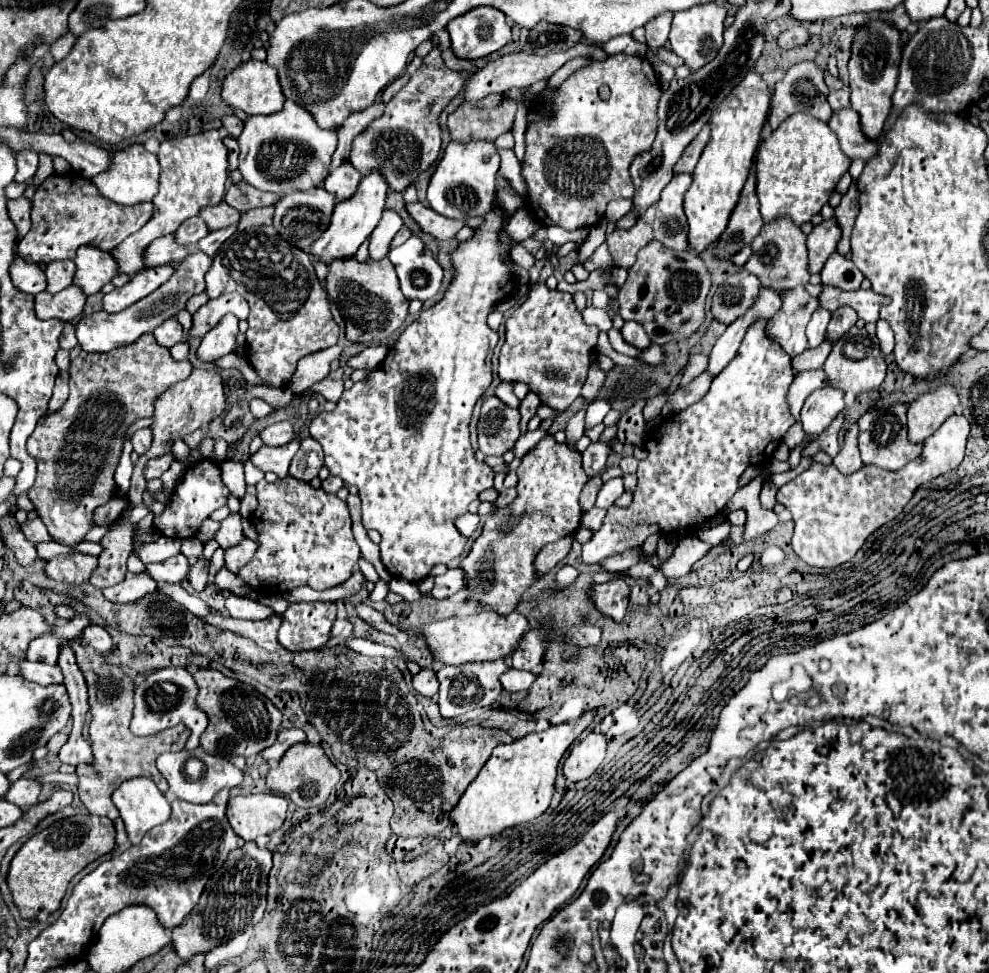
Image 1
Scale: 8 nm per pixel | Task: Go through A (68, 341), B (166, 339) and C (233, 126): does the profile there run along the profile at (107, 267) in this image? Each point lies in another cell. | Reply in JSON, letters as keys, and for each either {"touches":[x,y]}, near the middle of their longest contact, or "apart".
{"A":"apart","B":"apart","C":"apart"}

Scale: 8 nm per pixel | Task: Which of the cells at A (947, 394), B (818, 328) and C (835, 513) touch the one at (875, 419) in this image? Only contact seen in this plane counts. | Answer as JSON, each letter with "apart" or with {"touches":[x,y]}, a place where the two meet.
{"A":{"touches":[907,428]},"B":"apart","C":{"touches":[897,469]}}

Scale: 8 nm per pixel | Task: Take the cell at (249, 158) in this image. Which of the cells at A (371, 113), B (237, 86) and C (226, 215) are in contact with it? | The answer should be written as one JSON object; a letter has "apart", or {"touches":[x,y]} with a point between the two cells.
{"A":{"touches":[334,150]},"B":{"touches":[269,113]},"C":"apart"}

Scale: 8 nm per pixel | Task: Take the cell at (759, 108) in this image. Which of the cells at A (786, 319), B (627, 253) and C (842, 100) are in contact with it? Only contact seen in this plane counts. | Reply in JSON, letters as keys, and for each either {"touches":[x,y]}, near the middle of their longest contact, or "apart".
{"A":"apart","B":{"touches":[685,213]},"C":"apart"}

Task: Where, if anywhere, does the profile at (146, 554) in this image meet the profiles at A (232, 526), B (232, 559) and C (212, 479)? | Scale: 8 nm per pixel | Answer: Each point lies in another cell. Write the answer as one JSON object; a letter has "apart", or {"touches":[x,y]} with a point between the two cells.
{"A":"apart","B":"apart","C":{"touches":[171,537]}}

